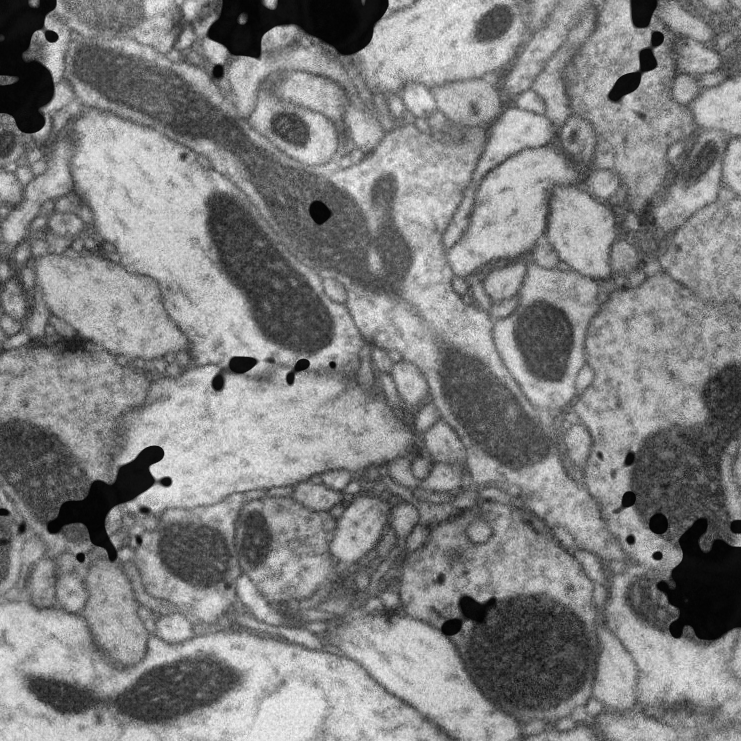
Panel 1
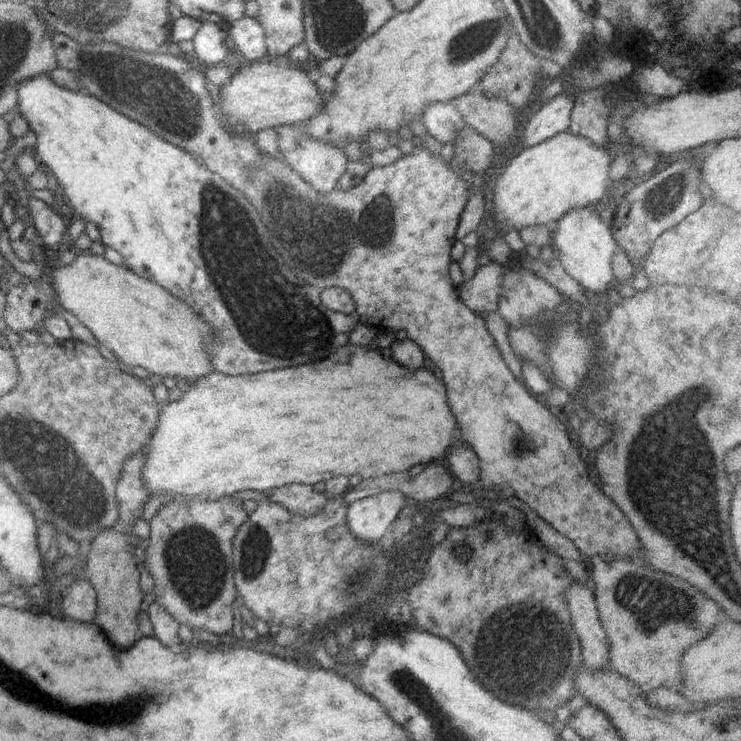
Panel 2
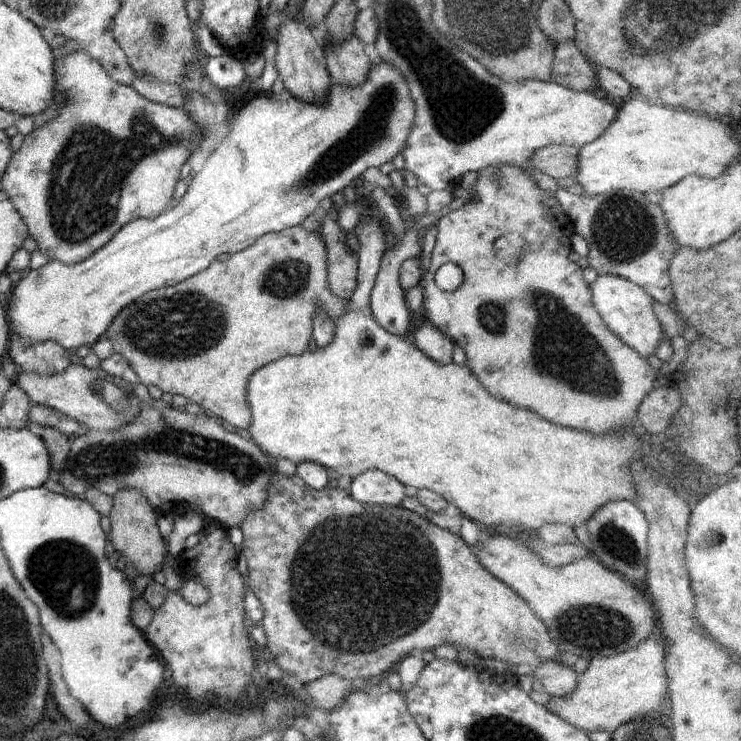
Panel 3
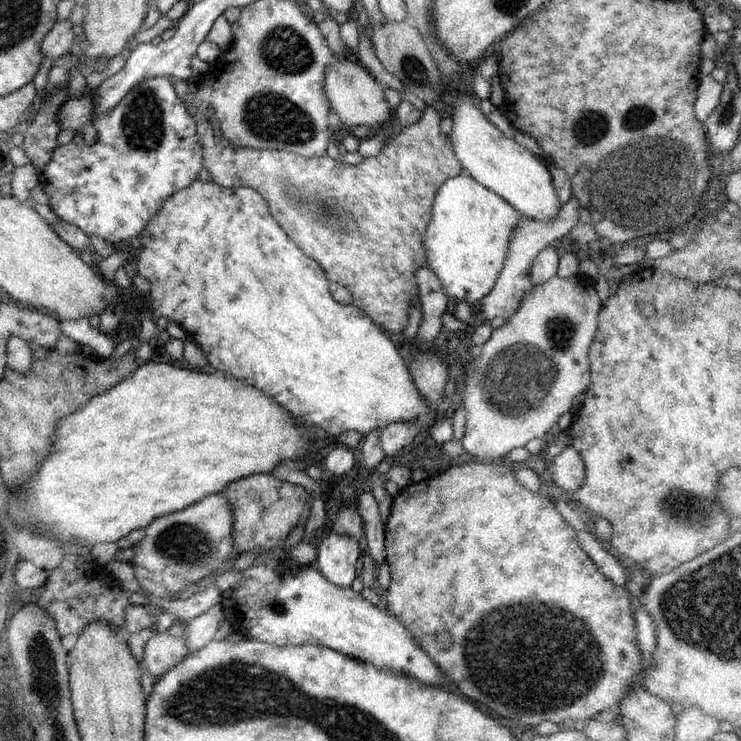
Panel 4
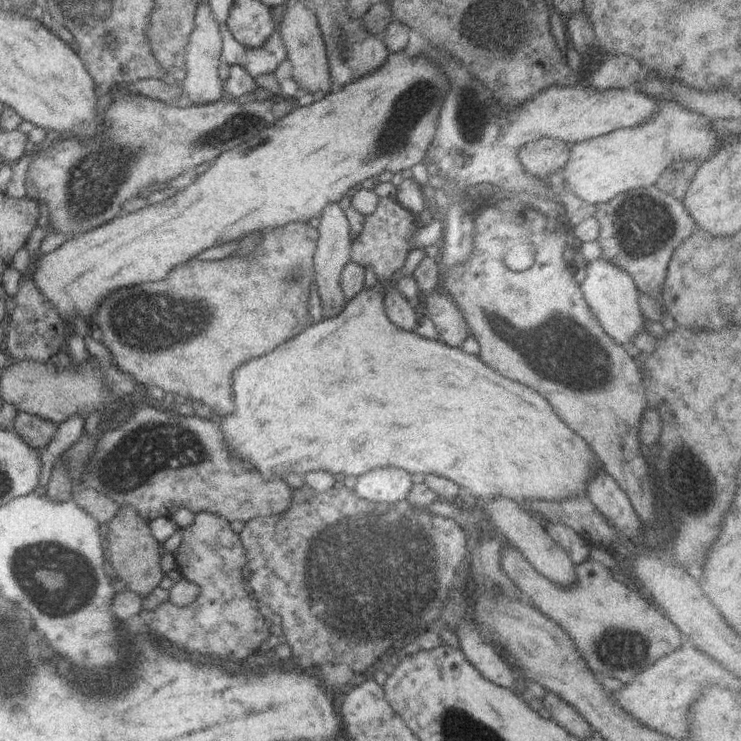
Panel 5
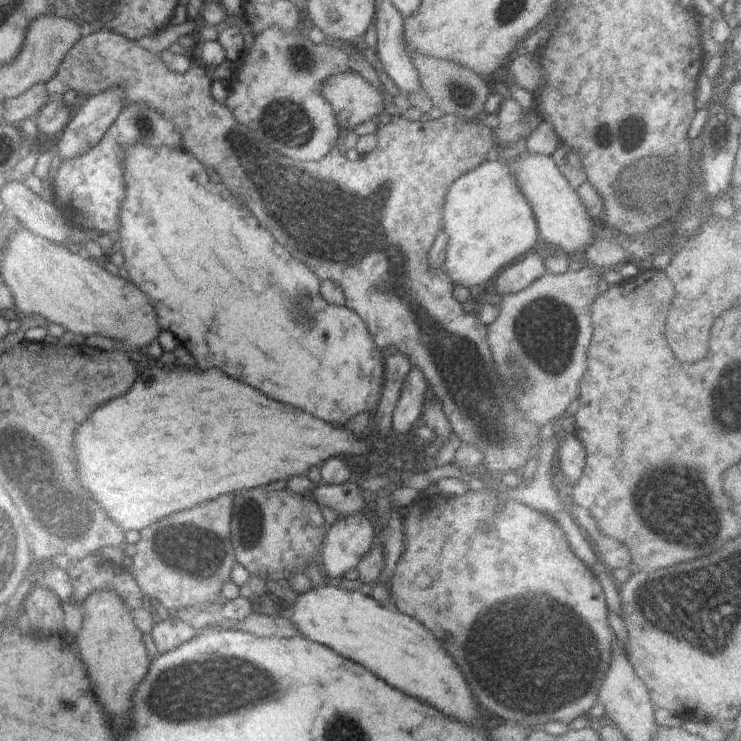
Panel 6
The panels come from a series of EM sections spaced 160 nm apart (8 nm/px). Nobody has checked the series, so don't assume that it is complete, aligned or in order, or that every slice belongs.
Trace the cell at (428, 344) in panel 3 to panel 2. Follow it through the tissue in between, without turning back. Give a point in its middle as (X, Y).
(482, 293)

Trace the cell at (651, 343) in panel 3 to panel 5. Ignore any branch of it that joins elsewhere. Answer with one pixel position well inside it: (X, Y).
(611, 295)

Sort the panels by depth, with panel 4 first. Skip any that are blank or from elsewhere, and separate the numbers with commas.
4, 6, 1, 2, 5, 3

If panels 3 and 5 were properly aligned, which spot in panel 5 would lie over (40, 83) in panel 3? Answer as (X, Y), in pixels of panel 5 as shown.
(53, 77)

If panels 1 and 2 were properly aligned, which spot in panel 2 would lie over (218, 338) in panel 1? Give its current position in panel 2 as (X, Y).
(218, 348)

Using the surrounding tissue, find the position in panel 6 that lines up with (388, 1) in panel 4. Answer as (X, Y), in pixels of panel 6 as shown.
(406, 4)

